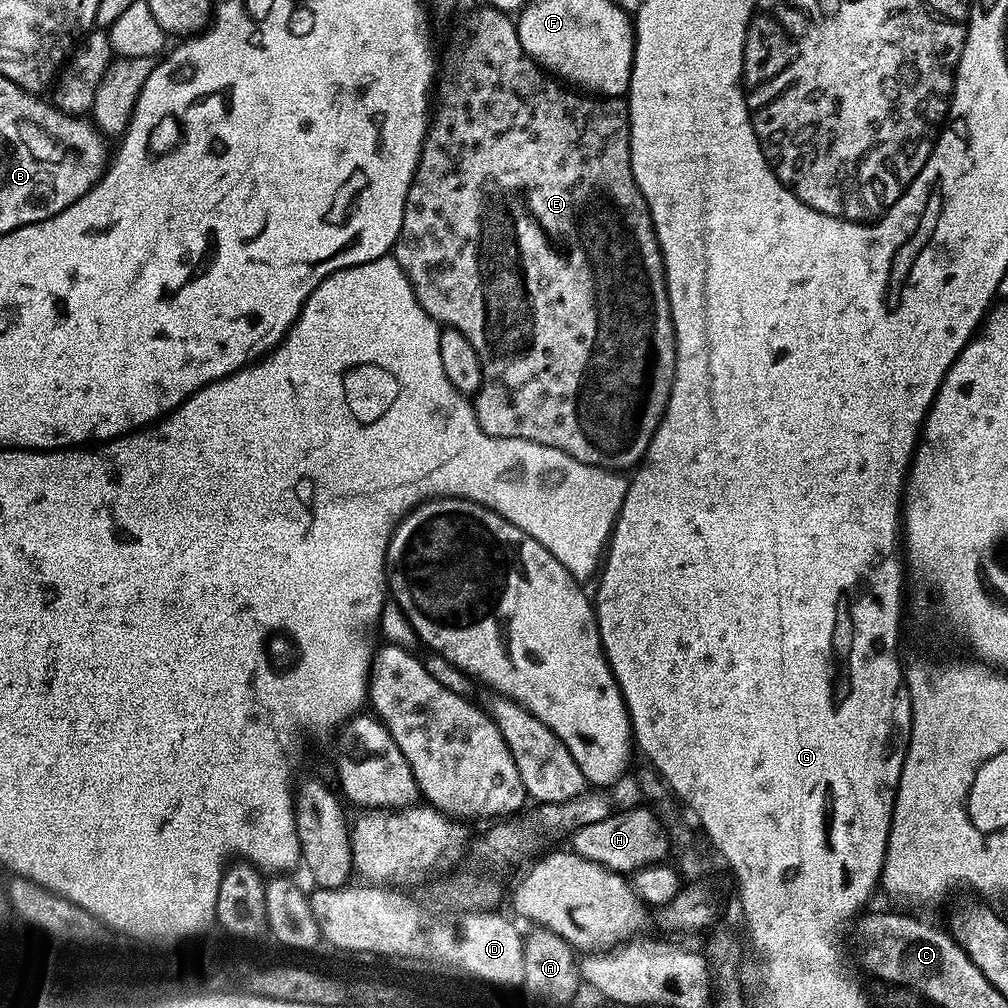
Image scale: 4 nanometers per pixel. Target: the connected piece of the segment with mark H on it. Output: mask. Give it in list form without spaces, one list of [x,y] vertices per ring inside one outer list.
[[[628,808],[625,812],[613,811],[612,815],[602,818],[602,822],[583,824],[571,833],[571,851],[577,852],[590,862],[598,862],[611,872],[630,874],[637,868],[648,864],[658,864],[665,859],[670,840],[667,835],[660,836],[662,820],[648,808]]]

